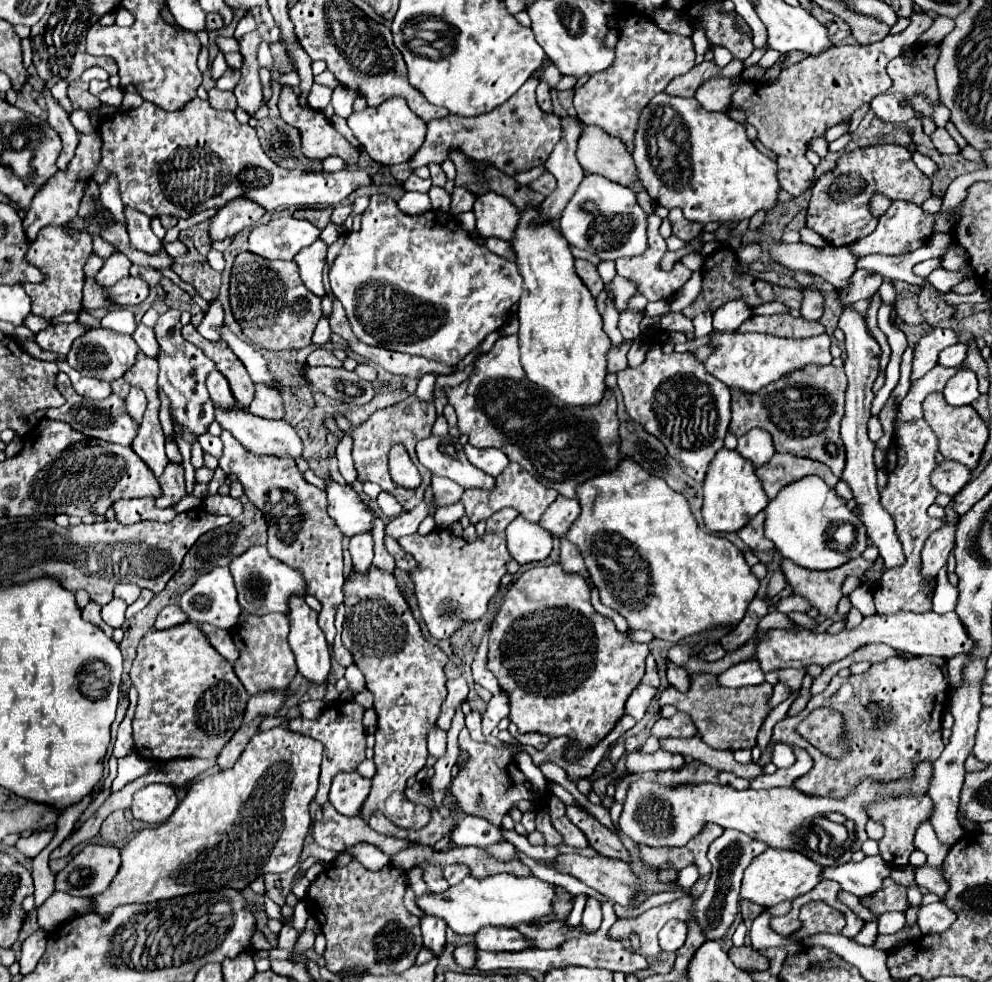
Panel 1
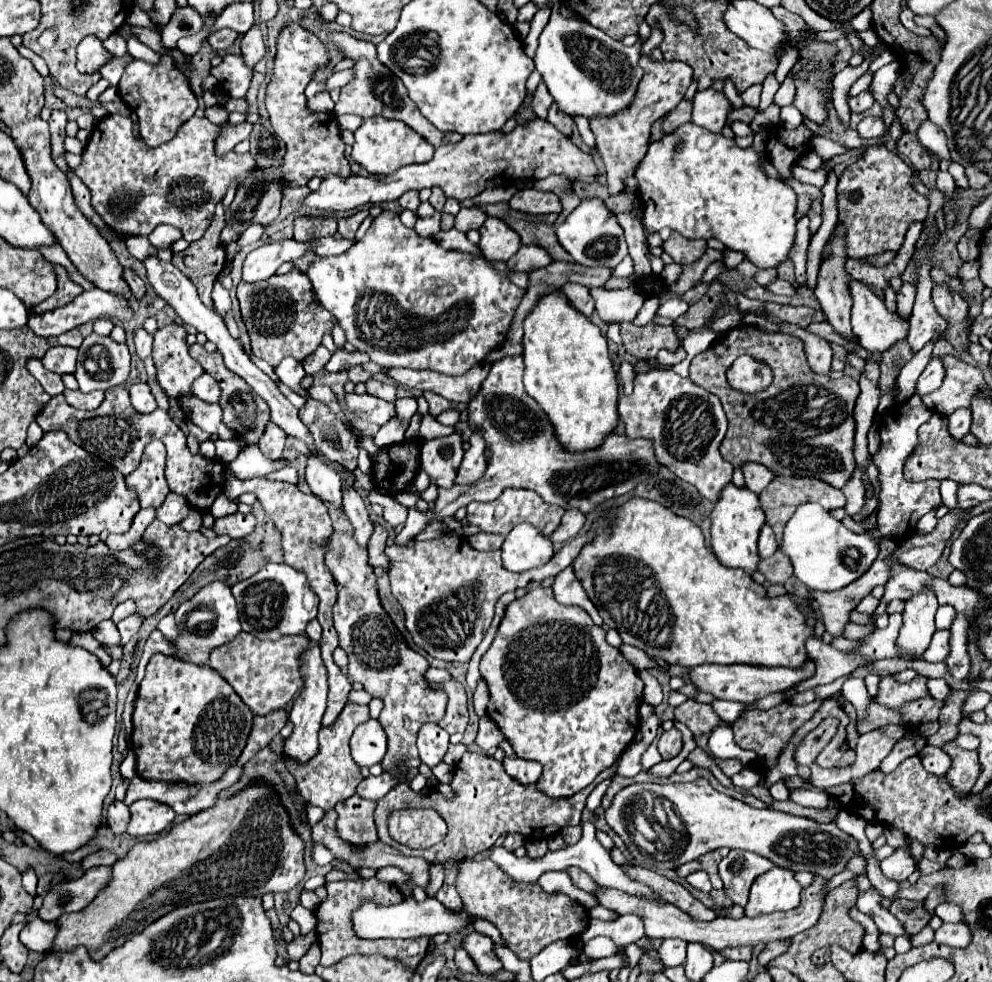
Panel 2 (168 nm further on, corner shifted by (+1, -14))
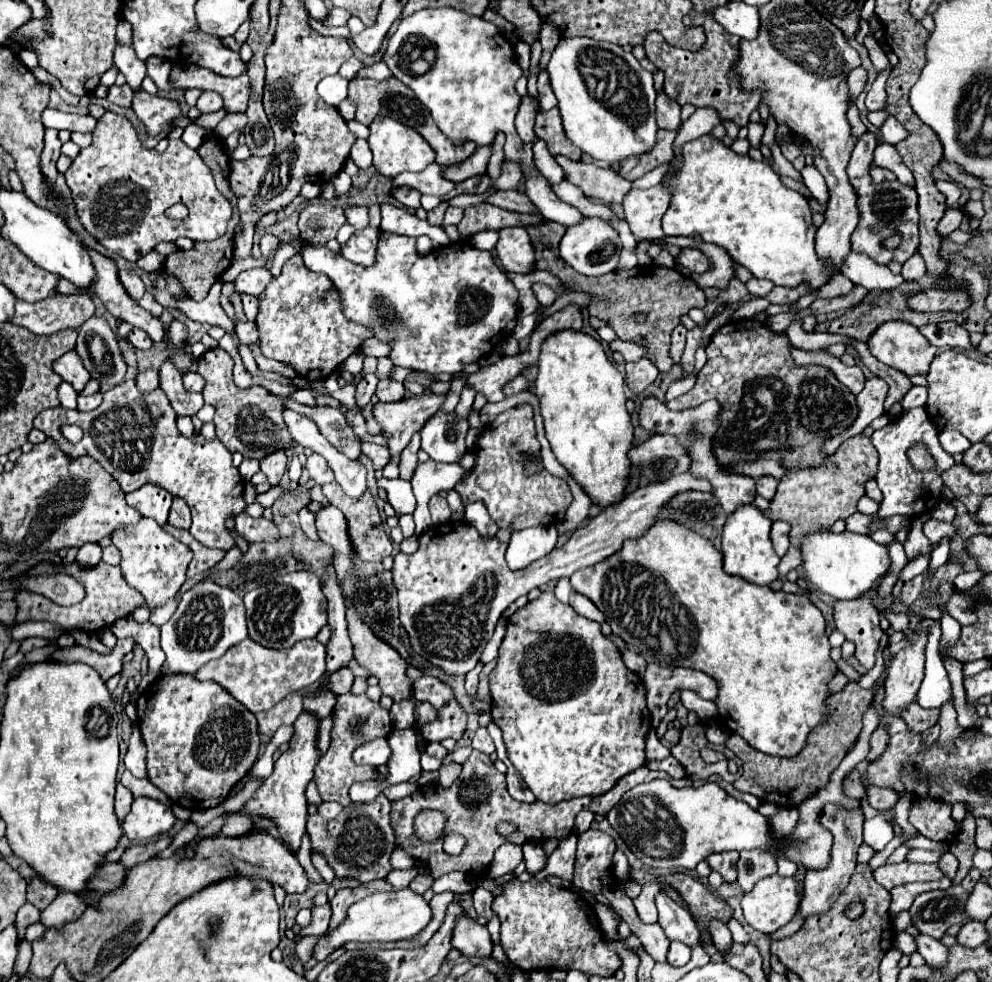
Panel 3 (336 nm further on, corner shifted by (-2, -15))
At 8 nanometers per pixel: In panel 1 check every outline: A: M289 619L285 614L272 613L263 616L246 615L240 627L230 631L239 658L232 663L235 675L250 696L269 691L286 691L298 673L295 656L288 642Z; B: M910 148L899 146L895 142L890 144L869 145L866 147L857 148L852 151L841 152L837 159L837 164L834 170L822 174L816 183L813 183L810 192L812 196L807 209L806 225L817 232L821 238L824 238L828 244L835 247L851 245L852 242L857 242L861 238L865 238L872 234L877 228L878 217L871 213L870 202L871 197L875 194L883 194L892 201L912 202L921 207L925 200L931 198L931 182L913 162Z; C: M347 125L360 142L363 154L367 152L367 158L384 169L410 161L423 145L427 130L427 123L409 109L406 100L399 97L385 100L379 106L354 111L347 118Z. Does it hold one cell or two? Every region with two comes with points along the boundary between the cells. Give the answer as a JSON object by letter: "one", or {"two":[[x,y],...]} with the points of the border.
{"A":"one","B":"one","C":"one"}

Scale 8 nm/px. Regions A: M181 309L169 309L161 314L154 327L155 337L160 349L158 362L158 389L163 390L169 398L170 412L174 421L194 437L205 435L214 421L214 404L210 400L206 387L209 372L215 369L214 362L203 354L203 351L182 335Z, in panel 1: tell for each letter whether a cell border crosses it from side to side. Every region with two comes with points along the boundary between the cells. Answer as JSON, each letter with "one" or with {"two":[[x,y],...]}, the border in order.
{"A":"one"}

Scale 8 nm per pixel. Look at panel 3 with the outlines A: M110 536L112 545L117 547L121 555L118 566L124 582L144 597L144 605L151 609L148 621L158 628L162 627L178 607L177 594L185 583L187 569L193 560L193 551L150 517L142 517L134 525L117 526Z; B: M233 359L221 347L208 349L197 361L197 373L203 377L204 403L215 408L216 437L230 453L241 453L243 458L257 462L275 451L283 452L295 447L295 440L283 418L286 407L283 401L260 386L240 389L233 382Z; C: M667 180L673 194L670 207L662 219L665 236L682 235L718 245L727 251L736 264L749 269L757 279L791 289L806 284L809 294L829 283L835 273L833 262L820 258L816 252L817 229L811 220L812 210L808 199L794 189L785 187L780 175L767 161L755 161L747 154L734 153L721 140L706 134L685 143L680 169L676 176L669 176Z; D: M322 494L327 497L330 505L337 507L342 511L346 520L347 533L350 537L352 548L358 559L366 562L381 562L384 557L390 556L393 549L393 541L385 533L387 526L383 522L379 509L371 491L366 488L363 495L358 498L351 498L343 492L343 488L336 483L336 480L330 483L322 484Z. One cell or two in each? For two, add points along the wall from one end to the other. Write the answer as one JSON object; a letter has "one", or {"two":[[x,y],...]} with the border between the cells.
{"A":"one","B":"one","C":"one","D":"one"}

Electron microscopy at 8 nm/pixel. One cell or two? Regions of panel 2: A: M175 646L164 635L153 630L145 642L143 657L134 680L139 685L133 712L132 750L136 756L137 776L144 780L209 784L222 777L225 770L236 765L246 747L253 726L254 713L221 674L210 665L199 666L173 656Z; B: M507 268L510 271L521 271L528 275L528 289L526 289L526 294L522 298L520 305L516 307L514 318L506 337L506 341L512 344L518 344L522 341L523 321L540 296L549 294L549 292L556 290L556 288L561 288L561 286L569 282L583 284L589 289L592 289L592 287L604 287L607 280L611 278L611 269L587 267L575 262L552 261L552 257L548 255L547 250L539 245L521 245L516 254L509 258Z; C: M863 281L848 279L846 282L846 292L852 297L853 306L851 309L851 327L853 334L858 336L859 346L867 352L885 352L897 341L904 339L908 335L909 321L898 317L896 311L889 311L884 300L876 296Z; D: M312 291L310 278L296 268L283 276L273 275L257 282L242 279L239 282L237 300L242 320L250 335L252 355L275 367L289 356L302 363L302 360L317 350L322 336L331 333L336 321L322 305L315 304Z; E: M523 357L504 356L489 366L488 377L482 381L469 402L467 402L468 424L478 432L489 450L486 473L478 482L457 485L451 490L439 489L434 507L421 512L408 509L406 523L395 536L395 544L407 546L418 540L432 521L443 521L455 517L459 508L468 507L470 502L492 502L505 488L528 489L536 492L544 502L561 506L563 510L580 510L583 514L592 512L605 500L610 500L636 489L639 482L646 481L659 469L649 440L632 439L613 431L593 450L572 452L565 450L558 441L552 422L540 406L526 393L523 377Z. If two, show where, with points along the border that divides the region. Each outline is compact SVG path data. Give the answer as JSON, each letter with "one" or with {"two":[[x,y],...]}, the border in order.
{"A":{"two":[[172,655],[156,652],[147,661],[139,684]]},"B":{"two":[[553,261],[548,265],[526,272]]},"C":"one","D":"one","E":"one"}

